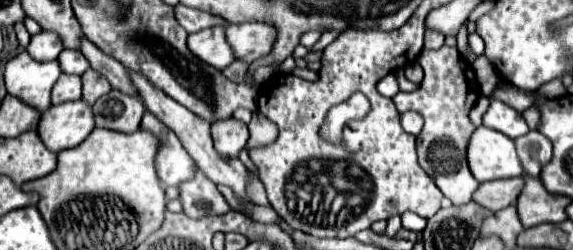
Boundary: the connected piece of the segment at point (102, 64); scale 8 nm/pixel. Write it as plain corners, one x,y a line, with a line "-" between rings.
87,37
81,39
81,53
87,57
87,61
91,63
91,67
95,71
99,71
101,75
105,75
111,83
113,89
117,91
123,91
123,93
131,93
131,95
137,95
129,83
129,77
127,77
127,69
117,61
113,59
111,55
105,55
101,49
97,49

